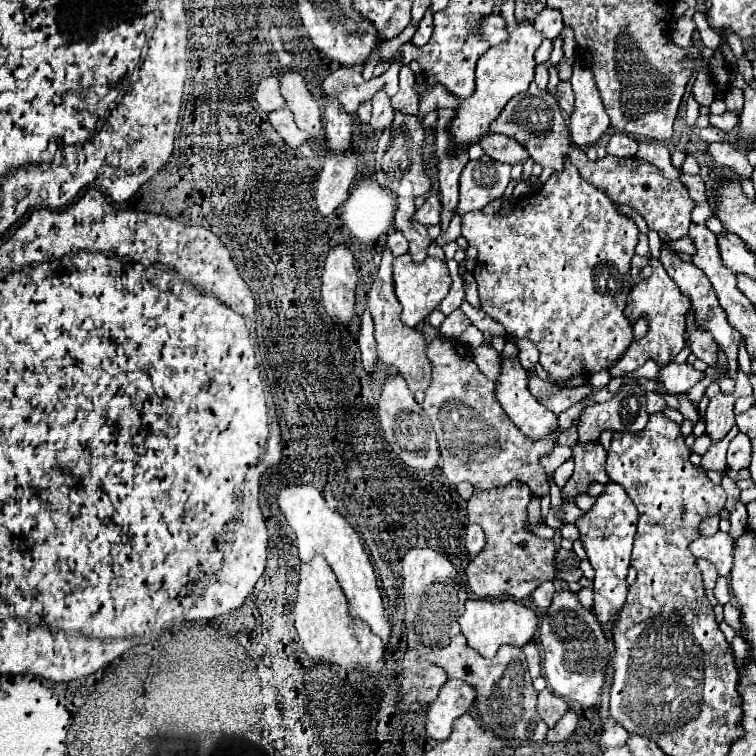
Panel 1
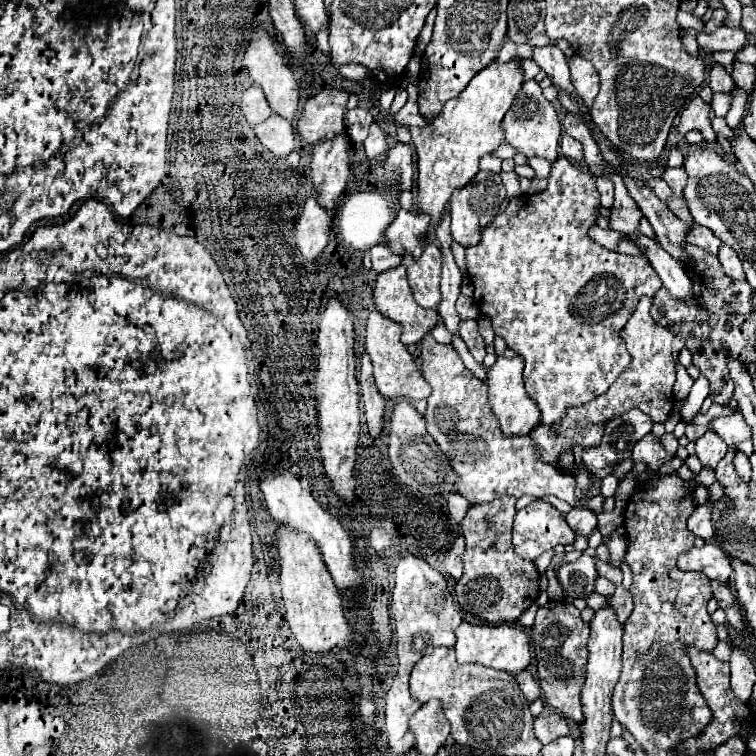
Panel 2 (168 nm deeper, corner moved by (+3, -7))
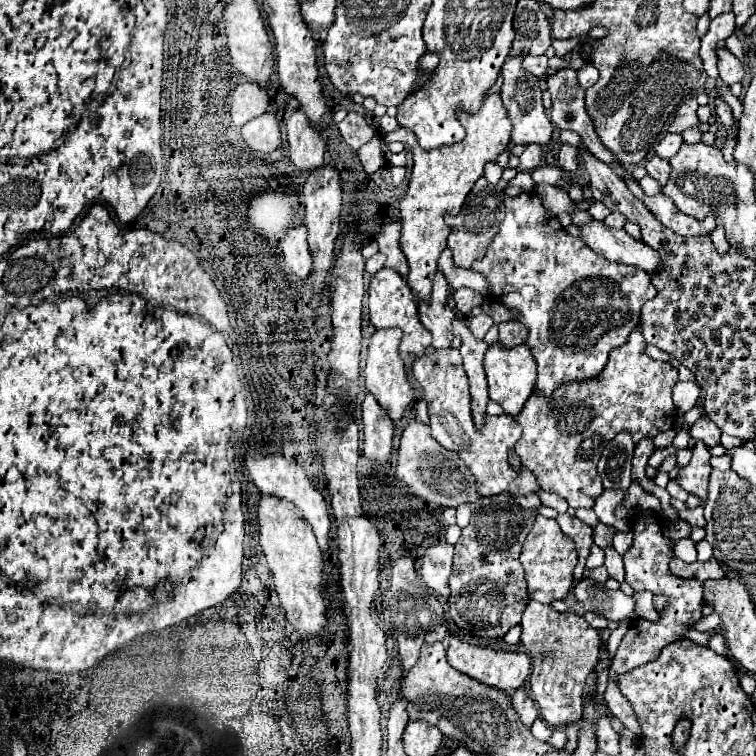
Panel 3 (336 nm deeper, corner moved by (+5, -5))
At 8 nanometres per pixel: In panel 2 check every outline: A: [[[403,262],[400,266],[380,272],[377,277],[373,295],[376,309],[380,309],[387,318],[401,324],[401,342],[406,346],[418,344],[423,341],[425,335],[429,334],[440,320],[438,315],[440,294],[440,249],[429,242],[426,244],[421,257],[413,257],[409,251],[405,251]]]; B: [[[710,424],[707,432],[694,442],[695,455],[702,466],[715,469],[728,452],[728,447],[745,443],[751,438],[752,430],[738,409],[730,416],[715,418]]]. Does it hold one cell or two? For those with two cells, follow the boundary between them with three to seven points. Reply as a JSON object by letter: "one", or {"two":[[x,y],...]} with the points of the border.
{"A":{"two":[[402,262],[413,298],[422,307],[434,307],[437,309]]},"B":{"two":[[709,429],[712,429],[728,446]]}}

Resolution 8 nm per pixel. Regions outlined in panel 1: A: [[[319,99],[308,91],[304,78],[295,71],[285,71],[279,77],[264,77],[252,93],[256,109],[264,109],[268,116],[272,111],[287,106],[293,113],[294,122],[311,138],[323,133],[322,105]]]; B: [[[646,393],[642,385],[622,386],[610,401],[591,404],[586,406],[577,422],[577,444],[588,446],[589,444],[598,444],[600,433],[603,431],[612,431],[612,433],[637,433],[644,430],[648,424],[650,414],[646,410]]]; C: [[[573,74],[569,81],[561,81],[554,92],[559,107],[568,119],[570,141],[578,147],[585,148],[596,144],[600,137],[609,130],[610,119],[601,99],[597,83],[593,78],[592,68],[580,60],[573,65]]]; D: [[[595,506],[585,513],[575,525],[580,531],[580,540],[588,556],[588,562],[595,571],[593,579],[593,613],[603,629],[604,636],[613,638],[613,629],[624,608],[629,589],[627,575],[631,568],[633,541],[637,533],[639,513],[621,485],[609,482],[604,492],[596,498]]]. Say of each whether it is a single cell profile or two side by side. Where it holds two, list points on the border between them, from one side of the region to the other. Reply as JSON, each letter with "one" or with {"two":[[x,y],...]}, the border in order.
{"A":{"two":[[279,77],[278,88],[285,105]]},"B":"one","C":{"two":[[569,81],[574,95],[574,104],[572,112],[567,118]]},"D":"one"}

